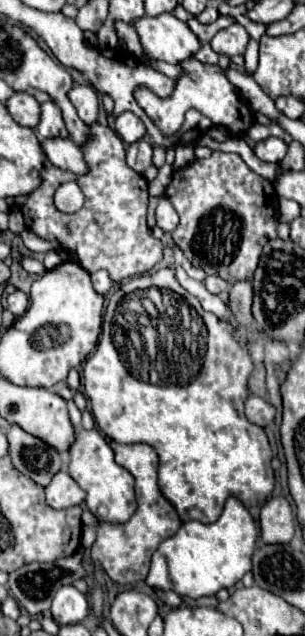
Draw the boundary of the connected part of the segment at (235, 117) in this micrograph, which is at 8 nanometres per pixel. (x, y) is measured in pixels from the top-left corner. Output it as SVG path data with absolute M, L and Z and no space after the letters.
M191 56L183 64L183 74L177 78L177 90L173 92L171 98L159 98L153 92L135 92L135 98L163 134L177 134L177 130L181 130L185 112L189 108L197 108L201 114L209 116L215 126L227 128L231 138L243 138L249 126L253 124L253 110L245 102L241 102L237 90L235 94L233 90L235 86L225 78L223 68L215 64L197 62L197 58Z

